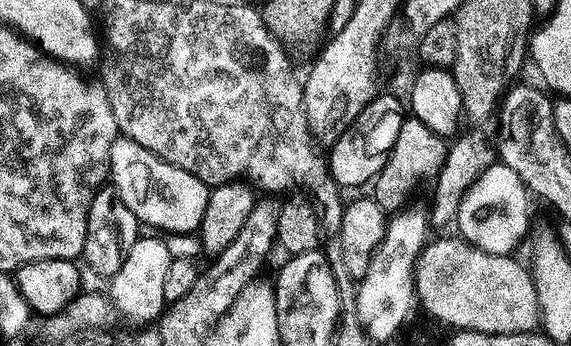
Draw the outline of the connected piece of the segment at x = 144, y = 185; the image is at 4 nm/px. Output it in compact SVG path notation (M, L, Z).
M120 137L110 153L110 179L120 179L120 188L116 191L124 191L122 199L128 199L128 206L135 217L144 215L145 228L150 229L153 223L160 223L157 232L184 237L184 219L202 219L200 212L206 213L204 189L207 185L185 169L168 164L149 149L140 151L141 148L134 141Z

